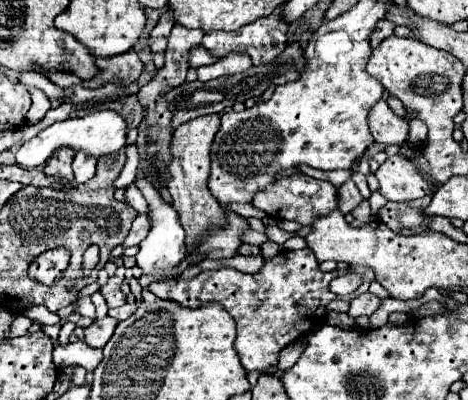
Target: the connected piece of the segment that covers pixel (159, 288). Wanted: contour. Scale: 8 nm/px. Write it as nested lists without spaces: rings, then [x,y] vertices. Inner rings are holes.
[[[309,247],[301,251],[281,251],[271,261],[265,261],[263,269],[255,275],[241,273],[231,267],[219,267],[215,271],[201,271],[197,277],[183,281],[183,279],[169,279],[169,281],[153,281],[149,291],[161,299],[177,301],[185,307],[201,307],[207,301],[221,303],[231,317],[235,319],[237,336],[234,348],[241,359],[245,371],[263,371],[267,367],[277,365],[277,353],[295,341],[299,335],[315,331],[325,321],[325,305],[333,299],[351,301],[355,295],[367,291],[369,283],[375,279],[373,271],[361,267],[363,283],[351,295],[339,297],[329,291],[331,279],[351,273],[355,269],[335,269],[323,273],[319,263]]]

